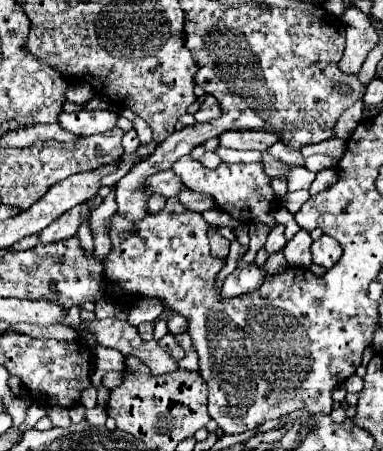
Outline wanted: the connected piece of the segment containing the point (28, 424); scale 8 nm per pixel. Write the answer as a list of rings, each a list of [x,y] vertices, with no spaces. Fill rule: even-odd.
[[[33,404],[33,406],[27,410],[27,418],[23,420],[23,428],[25,428],[25,430],[33,428],[33,426],[43,418],[43,416],[45,416],[45,408],[41,408],[41,406]]]

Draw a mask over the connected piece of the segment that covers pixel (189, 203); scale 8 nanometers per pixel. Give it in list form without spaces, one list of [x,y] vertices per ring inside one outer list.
[[[185,188],[185,190],[181,190],[179,200],[181,200],[189,210],[199,212],[199,214],[203,214],[205,210],[217,208],[211,196],[207,196],[207,194],[199,194],[199,192],[191,192],[191,190],[187,190],[187,188]]]

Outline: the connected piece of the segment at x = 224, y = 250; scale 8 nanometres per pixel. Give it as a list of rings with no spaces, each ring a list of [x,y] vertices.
[[[209,225],[207,236],[209,239],[211,254],[213,254],[215,258],[227,258],[227,254],[229,254],[229,240],[221,236],[215,225]]]

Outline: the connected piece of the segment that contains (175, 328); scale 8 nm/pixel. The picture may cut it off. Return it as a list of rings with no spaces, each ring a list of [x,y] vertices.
[[[167,310],[161,312],[159,320],[167,320],[167,328],[171,334],[179,334],[179,332],[187,332],[187,320],[181,314],[169,314]]]

